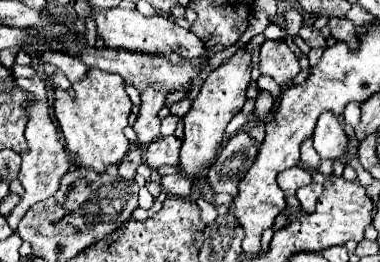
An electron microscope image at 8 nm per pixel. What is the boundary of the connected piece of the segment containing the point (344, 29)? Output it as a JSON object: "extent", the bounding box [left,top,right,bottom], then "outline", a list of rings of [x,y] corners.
{"extent":[328,17,358,47],"outline":[[[334,17],[334,19],[328,21],[328,25],[330,25],[330,31],[332,31],[332,37],[336,37],[338,41],[350,43],[350,47],[354,47],[354,43],[358,43],[358,35],[356,35],[356,29],[354,29],[352,21]]]}

